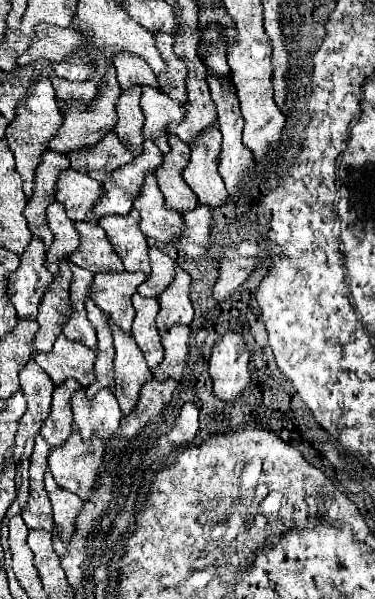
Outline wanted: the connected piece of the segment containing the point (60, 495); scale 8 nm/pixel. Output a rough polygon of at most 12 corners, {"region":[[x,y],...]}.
{"region":[[46,472],[52,502],[52,542],[58,556],[68,552],[82,502],[58,488]]}

